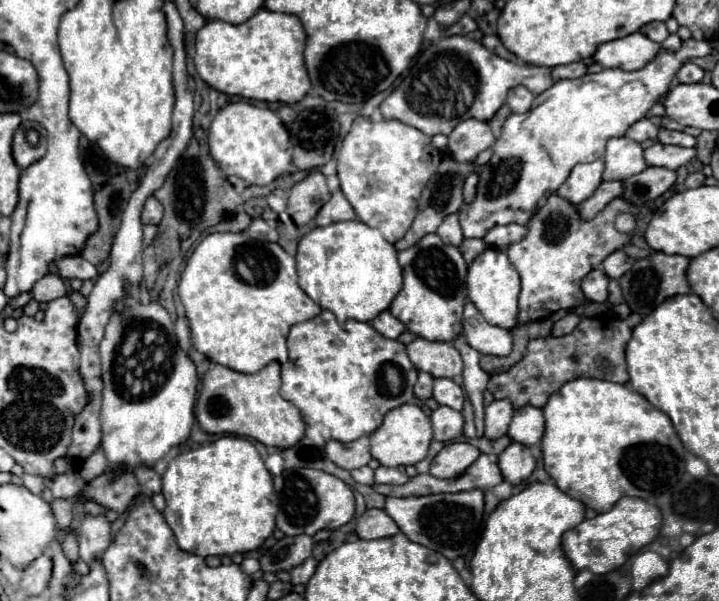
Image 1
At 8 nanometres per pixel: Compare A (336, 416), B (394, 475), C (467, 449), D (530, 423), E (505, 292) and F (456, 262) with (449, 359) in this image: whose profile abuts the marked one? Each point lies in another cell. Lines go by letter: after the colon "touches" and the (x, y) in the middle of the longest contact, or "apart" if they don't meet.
A: touches (410, 359)
B: apart
C: apart
D: apart
E: apart
F: touches (433, 341)

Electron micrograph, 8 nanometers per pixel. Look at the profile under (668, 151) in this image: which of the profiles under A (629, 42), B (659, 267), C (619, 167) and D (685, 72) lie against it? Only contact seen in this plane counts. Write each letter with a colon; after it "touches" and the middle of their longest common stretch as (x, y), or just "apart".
A: apart
B: apart
C: touches (644, 158)
D: apart

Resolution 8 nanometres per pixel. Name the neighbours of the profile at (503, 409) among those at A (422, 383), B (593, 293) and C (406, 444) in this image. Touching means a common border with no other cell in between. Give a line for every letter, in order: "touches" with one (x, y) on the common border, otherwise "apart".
A: apart
B: apart
C: apart

